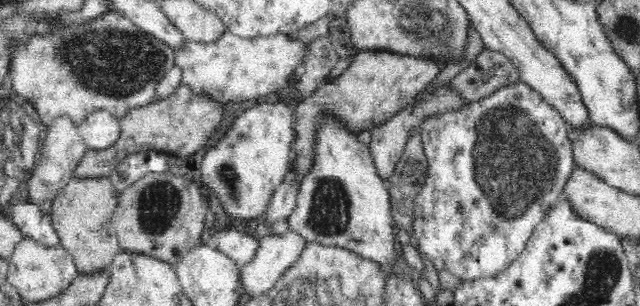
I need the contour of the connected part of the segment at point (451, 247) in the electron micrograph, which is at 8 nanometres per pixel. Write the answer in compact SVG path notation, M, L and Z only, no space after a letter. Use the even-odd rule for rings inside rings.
M524 81L512 83L479 101L472 101L460 106L459 109L440 111L428 115L419 124L419 132L423 150L427 156L428 174L424 180L422 190L416 196L414 202L414 235L418 240L418 252L424 253L426 258L439 270L446 270L460 279L475 279L480 277L492 277L500 271L506 270L511 262L524 250L527 240L531 237L534 227L543 220L544 215L561 198L564 183L571 175L575 167L572 156L571 143L568 141L568 124L555 106L546 102L540 93Z

